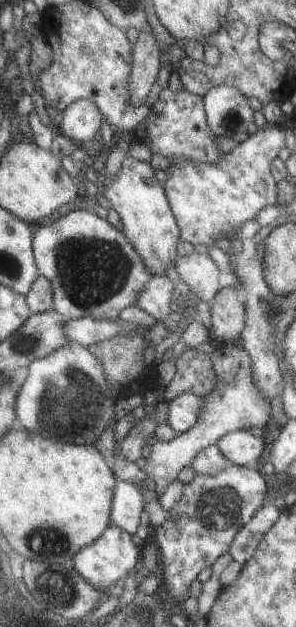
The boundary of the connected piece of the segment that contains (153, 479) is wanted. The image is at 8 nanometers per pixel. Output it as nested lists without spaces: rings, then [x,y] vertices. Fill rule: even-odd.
[[[239,339],[233,342],[212,341],[216,346],[211,351],[210,360],[216,375],[215,389],[201,399],[201,413],[195,423],[183,433],[176,434],[168,442],[156,440],[152,444],[151,453],[141,467],[146,473],[145,484],[150,486],[157,495],[160,494],[171,481],[176,479],[177,473],[187,466],[191,458],[209,444],[214,444],[219,437],[233,430],[246,430],[250,427],[263,428],[270,416],[269,402],[267,402],[253,385],[249,354],[242,349]]]

